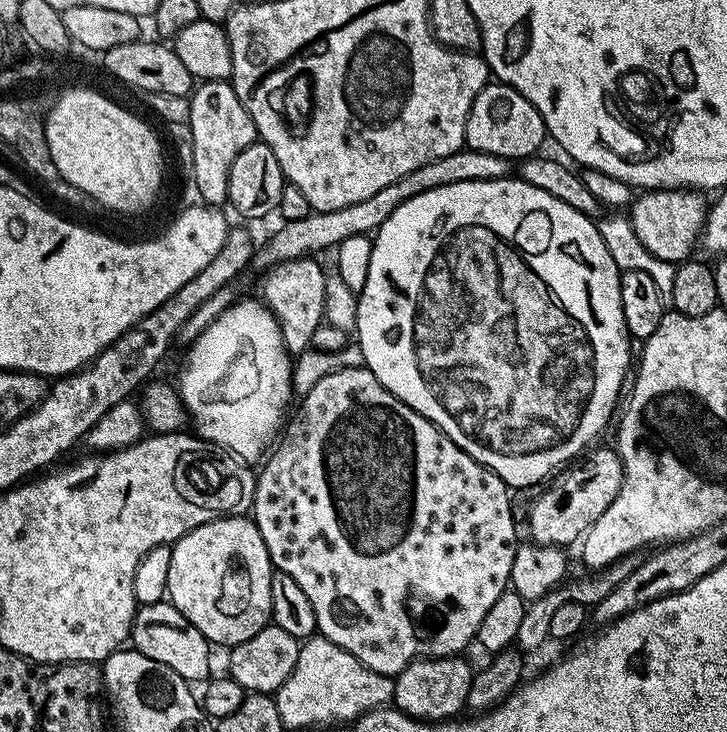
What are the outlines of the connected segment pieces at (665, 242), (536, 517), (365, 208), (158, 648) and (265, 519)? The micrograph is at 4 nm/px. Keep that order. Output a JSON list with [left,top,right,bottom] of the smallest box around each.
[[630,188,710,262],[528,446,624,546],[253,146,510,272],[130,601,211,684],[250,367,518,678]]

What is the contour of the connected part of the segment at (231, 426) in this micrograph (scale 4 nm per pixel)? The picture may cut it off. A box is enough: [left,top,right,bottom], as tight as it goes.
[178,299,294,461]

